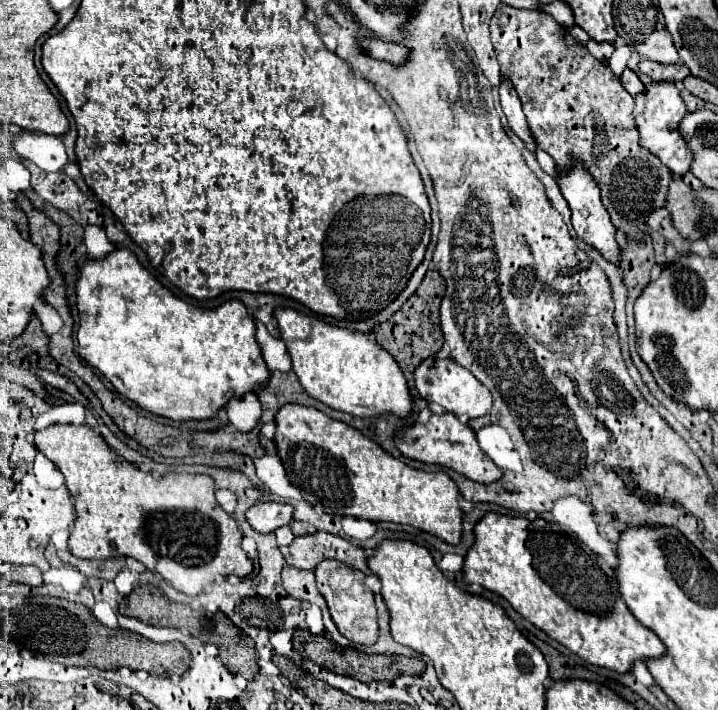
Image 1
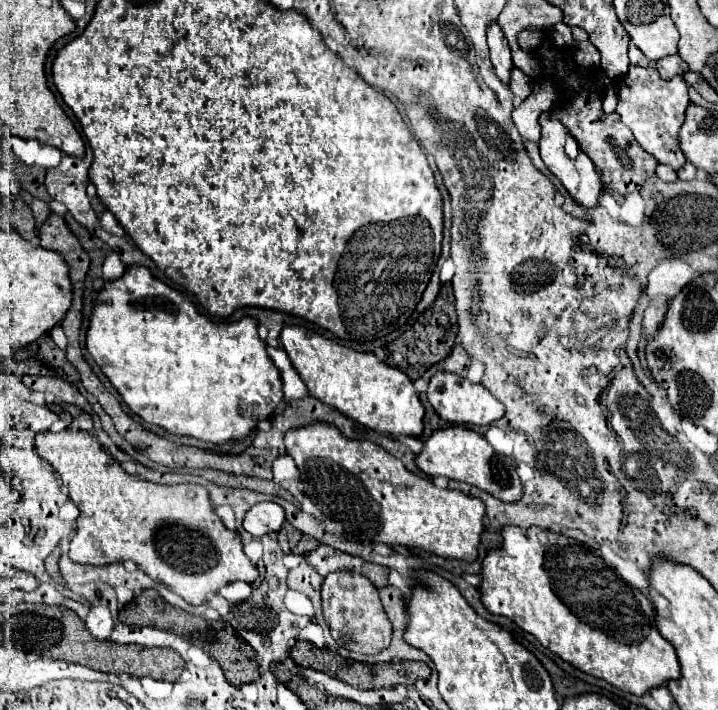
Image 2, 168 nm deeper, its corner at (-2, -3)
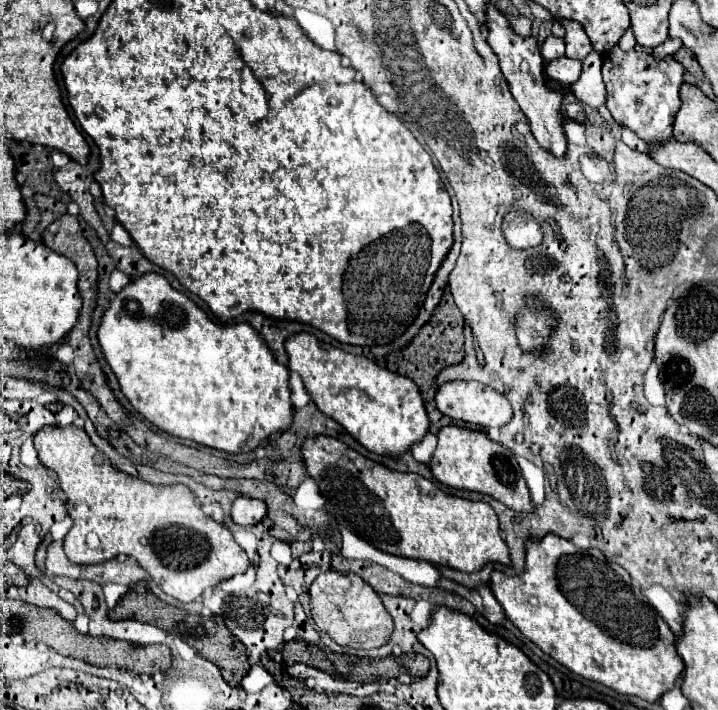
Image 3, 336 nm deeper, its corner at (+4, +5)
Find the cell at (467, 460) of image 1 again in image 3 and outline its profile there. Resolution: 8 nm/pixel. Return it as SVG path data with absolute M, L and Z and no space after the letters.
M444 426L438 434L438 448L432 456L432 474L442 484L456 490L488 494L516 512L534 512L530 490L520 476L518 462L510 450L492 442L484 432L474 432L458 426Z

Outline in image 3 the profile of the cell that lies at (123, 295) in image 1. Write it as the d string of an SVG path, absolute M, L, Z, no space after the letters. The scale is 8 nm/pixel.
M148 274L148 276L140 276L140 280L132 280L122 292L118 292L112 302L110 308L104 312L102 316L102 324L98 328L98 340L100 346L104 350L106 362L110 364L110 368L114 370L120 388L124 392L124 396L130 400L130 404L154 426L158 426L160 430L176 436L176 438L184 438L184 440L192 440L198 442L202 446L208 448L216 448L220 452L228 452L228 454L248 454L252 450L256 450L264 440L268 440L272 434L276 432L284 432L286 428L290 428L292 424L292 416L294 416L294 404L290 400L290 370L286 366L282 366L280 362L276 362L274 354L268 350L266 342L262 340L262 336L250 326L250 324L236 324L236 326L216 326L214 322L208 320L206 312L202 308L198 308L186 294L180 294L178 290L174 290L168 280L160 274Z

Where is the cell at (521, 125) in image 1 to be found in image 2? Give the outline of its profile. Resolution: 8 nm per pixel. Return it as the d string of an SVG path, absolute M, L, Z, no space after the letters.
M490 24L490 32L488 32L488 46L490 46L490 60L492 66L496 70L496 76L500 78L502 84L510 86L510 76L512 76L512 56L510 56L510 48L506 44L506 38L502 36L502 30L498 28L498 24Z

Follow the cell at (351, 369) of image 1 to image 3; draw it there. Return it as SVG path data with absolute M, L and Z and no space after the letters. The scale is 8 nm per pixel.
M306 332L290 336L286 340L286 352L290 358L290 364L288 364L290 370L294 370L302 376L304 386L306 386L308 394L312 396L312 402L316 404L316 408L320 408L322 414L332 416L332 420L336 420L340 426L344 426L346 432L358 444L362 444L368 452L374 452L380 456L400 458L416 442L420 442L426 436L430 422L428 422L428 416L424 410L424 400L420 396L418 386L412 380L408 380L406 376L396 376L394 372L380 368L376 362L372 362L364 356L346 354L344 350L334 348L330 344L324 344Z

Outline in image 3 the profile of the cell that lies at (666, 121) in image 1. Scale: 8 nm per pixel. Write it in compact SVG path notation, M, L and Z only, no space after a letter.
M620 46L604 52L602 64L604 84L608 90L608 110L612 118L632 132L636 132L644 142L662 142L664 138L672 138L674 112L680 108L678 90L684 76L684 66L676 62L672 56L656 62L646 48L622 50Z

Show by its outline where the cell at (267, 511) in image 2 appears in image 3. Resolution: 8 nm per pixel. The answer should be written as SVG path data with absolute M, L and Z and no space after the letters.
M238 496L232 504L230 516L238 526L254 526L266 516L266 504L262 500Z

